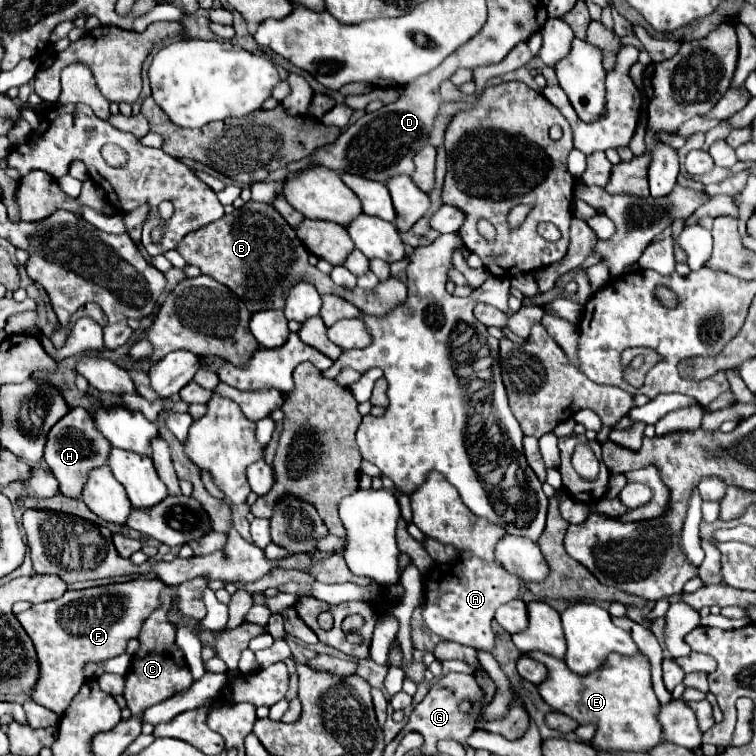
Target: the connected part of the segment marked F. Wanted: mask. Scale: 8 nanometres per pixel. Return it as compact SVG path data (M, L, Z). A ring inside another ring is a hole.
M136 578L124 584L66 590L60 598L34 604L30 610L18 614L22 628L34 640L40 662L40 678L32 692L32 700L62 716L86 680L86 664L124 654L128 640L138 636L144 620L158 608L164 586L160 578Z

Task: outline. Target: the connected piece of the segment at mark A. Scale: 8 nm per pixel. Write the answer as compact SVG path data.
M456 554L454 560L446 564L436 564L424 578L424 586L424 622L434 634L450 642L470 646L474 650L492 652L494 632L490 624L494 612L500 604L506 604L516 598L520 580L518 576L508 574L500 564L488 564L470 554Z

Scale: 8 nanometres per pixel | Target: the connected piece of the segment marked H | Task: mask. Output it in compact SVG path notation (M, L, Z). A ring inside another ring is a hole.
M72 408L54 428L48 432L46 438L46 448L44 448L44 462L52 470L54 478L58 480L60 492L68 498L80 498L82 488L86 484L86 476L94 470L106 464L110 456L112 444L98 432L92 416L84 408Z

